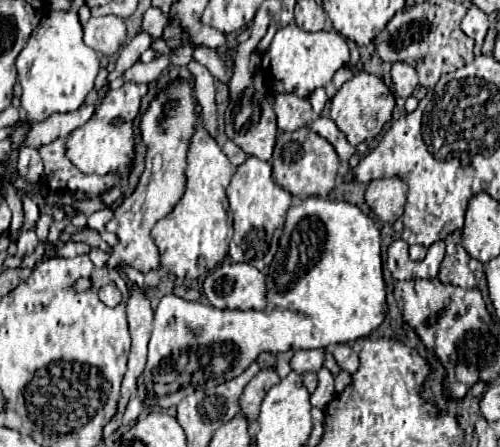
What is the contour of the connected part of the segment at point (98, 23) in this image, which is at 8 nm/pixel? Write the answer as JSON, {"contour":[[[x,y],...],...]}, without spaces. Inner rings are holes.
{"contour":[[[91,16],[85,24],[85,44],[105,56],[113,56],[125,38],[125,22],[117,16]]]}

